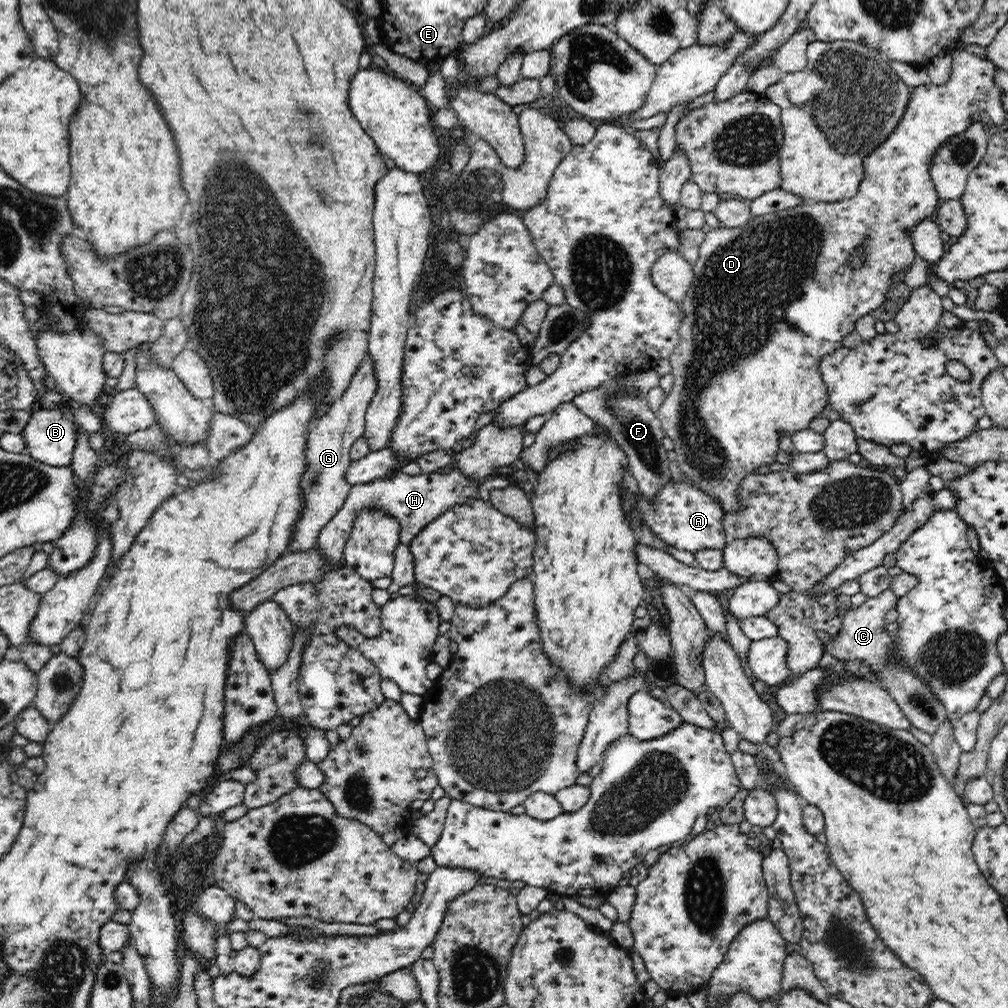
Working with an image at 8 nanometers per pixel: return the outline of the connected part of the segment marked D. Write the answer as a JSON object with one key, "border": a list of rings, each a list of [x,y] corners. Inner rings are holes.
{"border":[[[961,51],[952,52],[953,64],[951,76],[942,86],[918,86],[911,88],[911,99],[899,122],[897,129],[886,139],[874,153],[866,158],[866,180],[859,186],[858,194],[850,199],[845,199],[834,203],[813,203],[806,202],[804,206],[781,210],[777,213],[760,216],[751,219],[744,227],[718,228],[712,229],[706,234],[706,238],[699,246],[699,254],[696,261],[692,262],[694,278],[689,286],[688,294],[684,304],[686,318],[681,322],[679,328],[680,342],[674,347],[669,356],[670,371],[673,374],[674,384],[672,390],[665,396],[663,402],[657,411],[657,417],[660,419],[665,435],[674,441],[674,452],[676,452],[676,462],[680,470],[689,478],[700,490],[705,490],[707,494],[717,498],[723,504],[723,511],[736,512],[740,508],[736,490],[744,476],[748,476],[756,466],[764,466],[774,462],[774,454],[779,451],[778,441],[781,436],[781,430],[786,430],[788,435],[792,436],[799,430],[808,429],[810,420],[814,420],[820,410],[828,402],[827,390],[822,375],[818,371],[818,362],[826,354],[833,350],[842,348],[842,338],[852,330],[855,330],[854,324],[861,316],[870,314],[872,310],[880,307],[885,299],[888,288],[892,286],[892,274],[902,271],[902,275],[912,266],[914,260],[915,248],[912,244],[911,236],[908,232],[924,220],[933,217],[936,208],[938,208],[938,197],[935,185],[933,184],[929,167],[933,158],[934,150],[946,142],[946,138],[954,134],[960,134],[966,130],[972,122],[970,116],[976,112],[984,112],[992,120],[994,130],[1006,121],[1006,111],[1002,107],[1002,95],[1000,89],[996,87],[994,81],[995,64],[990,59],[982,59],[973,54],[966,54]],[[858,244],[867,244],[865,265],[861,269],[853,270],[848,267],[848,256]]]}

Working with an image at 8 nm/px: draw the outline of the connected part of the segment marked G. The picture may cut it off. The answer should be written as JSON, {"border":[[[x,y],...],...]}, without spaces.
{"border":[[[368,354],[363,358],[358,370],[350,379],[350,386],[346,392],[332,400],[327,412],[318,417],[312,430],[308,433],[307,442],[307,471],[301,480],[301,489],[305,494],[305,507],[303,508],[299,523],[296,525],[289,551],[310,550],[317,544],[317,538],[323,526],[342,508],[342,502],[352,486],[346,480],[351,458],[350,449],[354,441],[361,438],[365,432],[365,412],[370,400],[376,392],[376,377],[372,359]]]}

